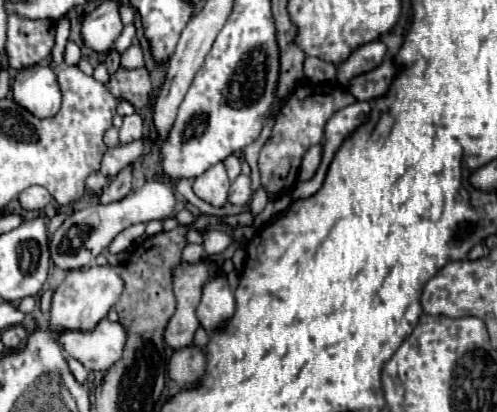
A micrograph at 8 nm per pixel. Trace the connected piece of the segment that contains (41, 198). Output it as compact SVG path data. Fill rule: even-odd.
M39 185L27 187L27 189L19 195L19 203L21 203L21 207L27 209L27 211L41 211L51 199L53 199L51 193L49 193L45 187L39 187Z

